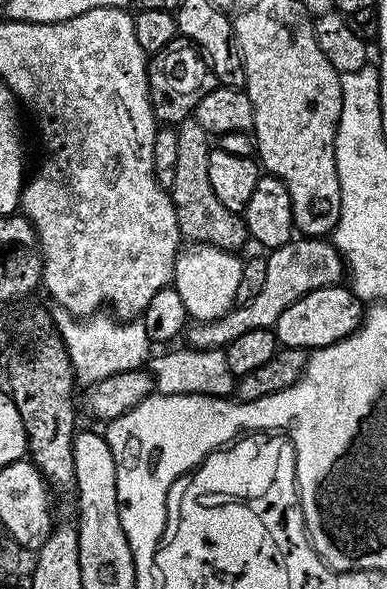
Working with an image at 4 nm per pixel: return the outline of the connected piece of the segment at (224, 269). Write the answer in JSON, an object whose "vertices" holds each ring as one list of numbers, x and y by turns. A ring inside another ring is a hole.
{"vertices":[[204,245,186,246,178,254,171,286,183,299,190,320,209,323,233,310,237,303,242,264,242,260,237,258,238,256,232,251]]}

